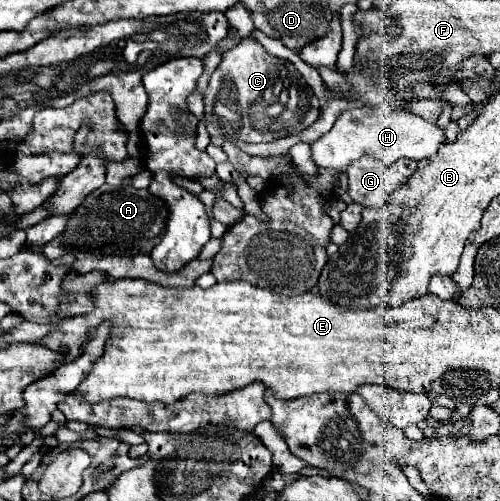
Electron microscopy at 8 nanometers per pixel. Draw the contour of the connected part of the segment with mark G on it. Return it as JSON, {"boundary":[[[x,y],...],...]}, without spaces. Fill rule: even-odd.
{"boundary":[[[361,156],[347,168],[347,192],[353,198],[353,202],[379,208],[387,202],[387,196],[397,186],[401,186],[415,170],[417,162],[409,158],[399,158],[397,162],[387,166],[373,156]]]}

